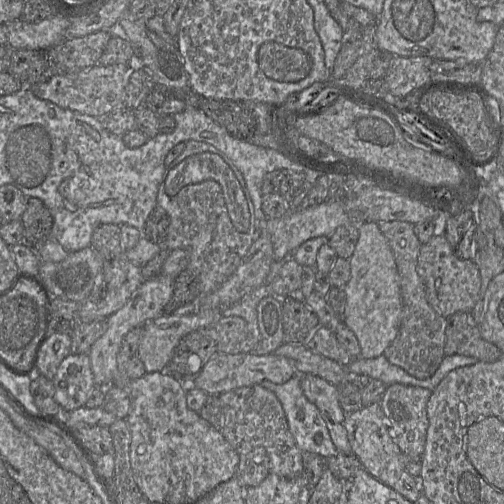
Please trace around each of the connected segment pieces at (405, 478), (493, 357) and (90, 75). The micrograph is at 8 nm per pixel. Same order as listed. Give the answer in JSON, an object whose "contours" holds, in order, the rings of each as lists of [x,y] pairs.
{"contours":[[[[373,403],[358,411],[346,414],[344,424],[352,454],[359,459],[362,467],[410,502],[420,503],[421,493],[423,493],[420,482],[406,470],[402,462],[403,452],[388,433],[380,403]]],[[[457,312],[448,317],[445,335],[445,356],[458,354],[483,362],[495,362],[502,357],[496,345],[482,338],[471,312]]],[[[134,62],[111,65],[98,63],[75,73],[55,75],[30,89],[38,98],[51,101],[59,107],[102,119],[117,107],[125,106],[125,88],[134,68]]]]}

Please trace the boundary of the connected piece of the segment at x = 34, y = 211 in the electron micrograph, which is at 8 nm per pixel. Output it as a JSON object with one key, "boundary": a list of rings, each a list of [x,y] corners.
{"boundary":[[[28,198],[21,221],[24,225],[25,242],[30,246],[38,246],[51,236],[53,219],[42,200]]]}

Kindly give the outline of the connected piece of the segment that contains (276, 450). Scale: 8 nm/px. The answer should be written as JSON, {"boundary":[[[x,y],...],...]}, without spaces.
{"boundary":[[[255,384],[222,393],[218,397],[223,412],[221,433],[238,454],[263,447],[269,457],[270,473],[289,479],[302,475],[304,453],[297,447],[289,431],[282,405],[273,392]]]}

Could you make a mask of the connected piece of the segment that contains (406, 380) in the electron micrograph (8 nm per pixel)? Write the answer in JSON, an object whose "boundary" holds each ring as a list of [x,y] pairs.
{"boundary":[[[382,354],[376,358],[355,358],[348,365],[349,379],[351,375],[365,374],[372,379],[382,381],[386,386],[404,384],[418,386],[433,391],[435,388],[427,382],[415,378],[402,368],[391,364]]]}

